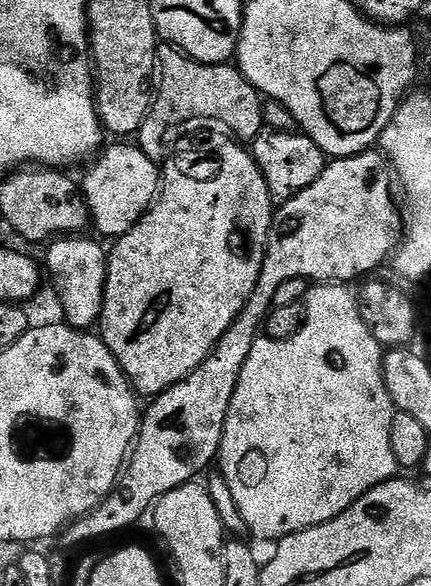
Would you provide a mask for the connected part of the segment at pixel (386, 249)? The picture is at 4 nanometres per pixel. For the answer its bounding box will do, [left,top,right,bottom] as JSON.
[63,152,403,546]

